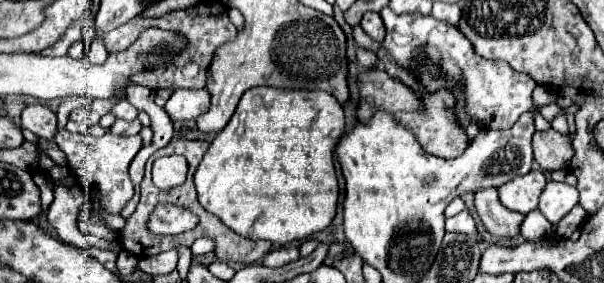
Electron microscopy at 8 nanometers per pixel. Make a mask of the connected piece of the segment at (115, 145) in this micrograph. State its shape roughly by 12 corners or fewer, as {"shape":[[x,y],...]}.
{"shape":[[140,134],[90,138],[84,166],[94,168],[102,206],[120,212],[134,186],[128,166]]}

